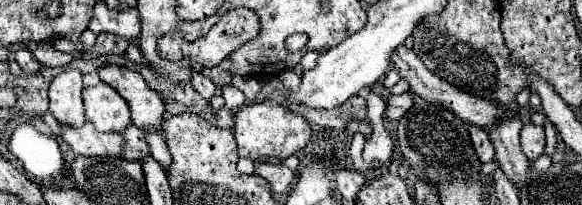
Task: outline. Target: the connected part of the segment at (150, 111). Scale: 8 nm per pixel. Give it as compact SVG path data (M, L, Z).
M102 64L98 66L98 76L102 82L116 88L128 102L134 126L160 130L164 100L144 82L140 72L118 64Z

